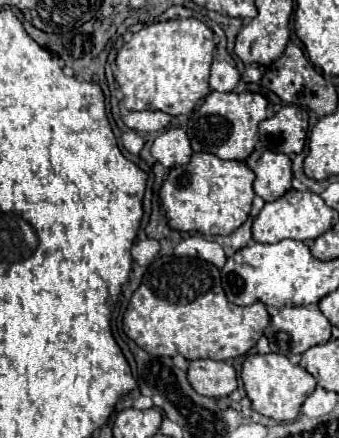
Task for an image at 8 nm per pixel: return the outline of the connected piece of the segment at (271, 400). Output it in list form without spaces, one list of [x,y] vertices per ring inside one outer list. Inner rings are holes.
[[[248,354],[244,364],[242,364],[242,372],[240,378],[244,382],[244,390],[252,402],[252,408],[258,414],[264,414],[272,420],[278,422],[286,422],[286,420],[296,420],[296,416],[300,414],[300,406],[302,402],[314,392],[316,388],[316,380],[312,374],[308,374],[302,366],[292,364],[286,356],[282,354]]]

